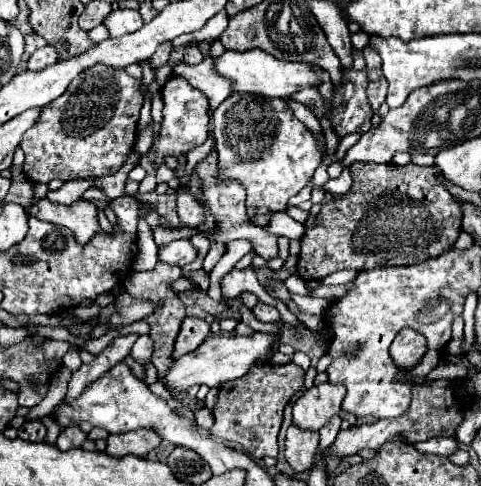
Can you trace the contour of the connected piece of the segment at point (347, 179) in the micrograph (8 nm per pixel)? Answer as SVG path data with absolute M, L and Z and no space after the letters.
M345 168L336 179L329 179L322 187L326 192L334 195L341 195L348 192L352 186L352 178L349 168Z

